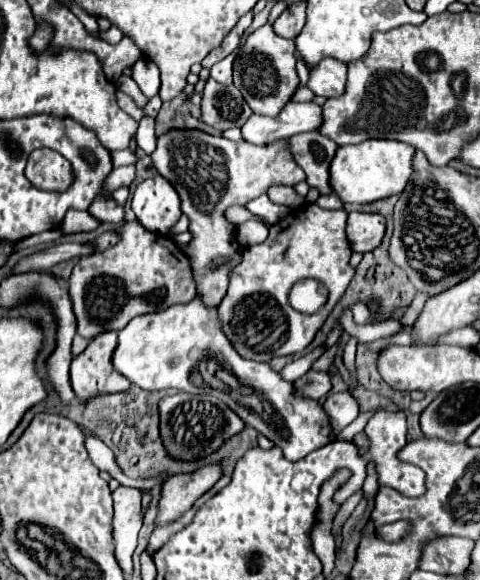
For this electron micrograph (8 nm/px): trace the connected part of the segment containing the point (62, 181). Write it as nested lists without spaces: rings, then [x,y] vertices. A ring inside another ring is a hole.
[[[36,149],[28,157],[25,175],[42,191],[66,191],[74,183],[72,165],[58,152]]]

